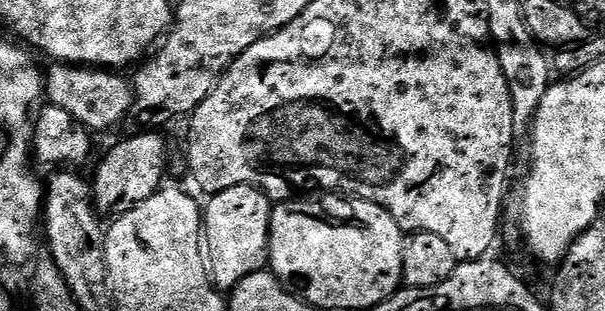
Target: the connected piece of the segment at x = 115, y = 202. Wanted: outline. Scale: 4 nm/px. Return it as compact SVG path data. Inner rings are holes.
M139 133L136 137L127 137L119 141L103 157L103 163L93 176L93 196L95 210L104 218L114 219L122 213L127 213L137 203L145 203L155 193L158 193L164 184L163 176L167 173L167 141L159 133Z

